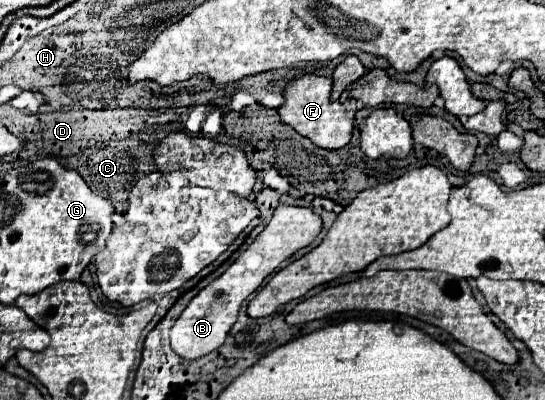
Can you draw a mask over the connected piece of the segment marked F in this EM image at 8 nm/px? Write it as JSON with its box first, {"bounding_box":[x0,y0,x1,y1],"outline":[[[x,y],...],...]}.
{"bounding_box":[278,75,356,149],"outline":[[[302,75],[286,85],[284,103],[280,105],[278,115],[282,123],[290,125],[296,133],[308,137],[314,145],[322,149],[340,149],[352,139],[356,109],[352,103],[342,105],[342,111],[336,109],[334,101],[330,99],[330,91],[332,91],[332,81],[328,77]]]}

